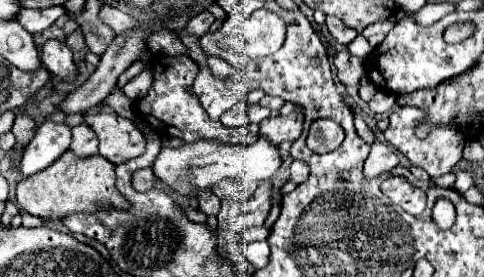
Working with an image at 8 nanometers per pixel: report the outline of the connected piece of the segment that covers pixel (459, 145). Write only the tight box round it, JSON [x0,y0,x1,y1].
[383,106,465,176]

